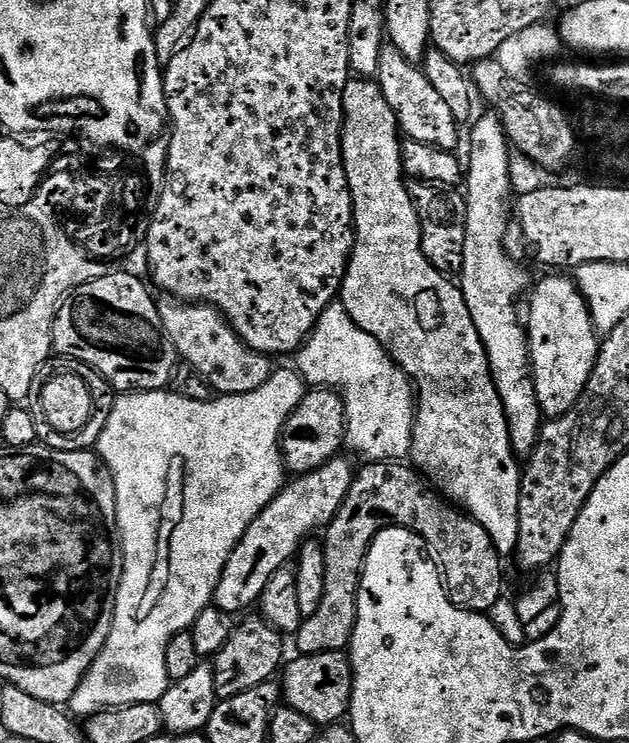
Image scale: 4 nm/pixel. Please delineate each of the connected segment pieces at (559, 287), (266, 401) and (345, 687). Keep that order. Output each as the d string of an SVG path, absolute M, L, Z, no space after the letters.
M564 274L549 276L552 276L549 280L531 289L526 304L526 327L540 411L545 417L555 418L566 415L580 403L580 395L588 385L596 359L600 356L602 340L592 322L588 301L575 279L568 277L567 280Z
M288 366L288 368L277 367L271 379L267 380L258 390L233 396L221 395L219 398L213 398L210 402L194 402L190 398L179 396L175 390L130 392L115 397L116 405L113 406L112 413L106 416L100 430L98 455L112 472L116 483L116 517L120 527L120 543L124 549L124 577L120 580L120 589L116 595L116 613L112 623L112 633L108 635L100 657L90 666L90 670L84 675L84 680L80 684L80 689L76 691L70 701L73 713L95 714L142 702L155 704L166 695L170 683L166 670L166 650L170 646L170 642L179 632L189 631L200 611L213 603L216 587L222 578L230 554L246 534L250 522L254 522L254 518L258 518L258 514L262 514L264 507L285 487L286 465L280 450L280 441L284 435L285 422L292 417L293 410L302 403L305 395L306 381L304 377L296 371L295 367Z
M323 652L313 656L297 655L297 660L289 659L283 669L282 696L287 707L298 710L298 714L306 714L317 726L336 726L340 720L349 715L352 706L352 661L344 652Z

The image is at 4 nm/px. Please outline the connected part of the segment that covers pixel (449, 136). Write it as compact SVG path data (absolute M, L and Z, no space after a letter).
M396 49L385 50L379 59L379 74L376 80L387 104L394 110L401 133L407 139L418 141L419 144L434 145L444 151L456 150L460 144L460 125L450 106L443 101L441 94L434 89L419 65L406 59Z

